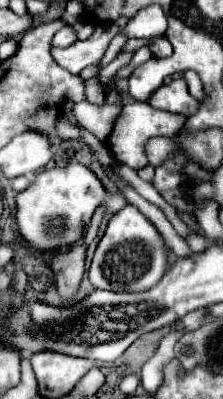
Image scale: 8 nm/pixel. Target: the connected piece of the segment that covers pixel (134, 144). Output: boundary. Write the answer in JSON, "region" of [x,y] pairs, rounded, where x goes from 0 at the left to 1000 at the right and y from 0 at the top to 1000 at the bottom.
{"region":[[[556,263],[547,283],[520,293],[502,333],[484,338],[484,363],[520,393],[529,409],[556,409],[592,424],[637,424],[646,414],[664,414],[655,388],[646,388],[646,363],[673,343],[691,338],[789,338],[834,308],[834,293],[807,283],[753,283],[753,278],[717,278],[691,273],[682,263]]]}

